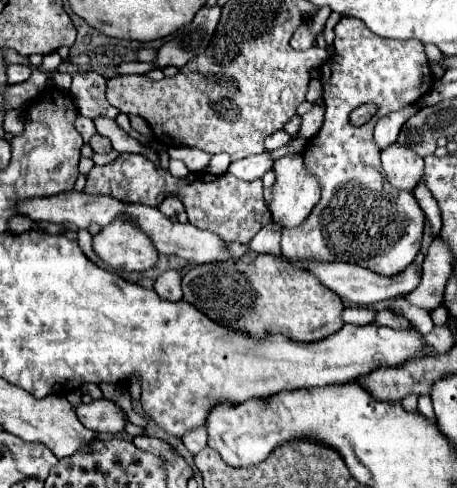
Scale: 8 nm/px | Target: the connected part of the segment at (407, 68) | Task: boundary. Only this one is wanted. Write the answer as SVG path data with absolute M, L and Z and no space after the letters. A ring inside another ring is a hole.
M343 17L335 25L335 55L329 57L321 65L321 83L323 83L323 103L325 103L325 123L321 131L309 139L305 147L305 167L311 171L321 183L321 201L315 205L311 215L305 219L303 225L295 229L283 229L281 239L281 255L294 260L307 261L347 261L371 269L383 275L395 275L407 265L413 263L417 253L421 251L423 227L425 227L425 213L419 207L413 193L405 193L401 189L391 189L391 185L381 175L381 149L373 141L373 127L375 123L407 105L417 103L423 93L431 91L433 75L429 73L429 59L423 51L421 41L397 41L397 39L383 39L377 37L363 21L353 17ZM363 103L379 105L379 111L363 125L353 127L349 123L349 113Z

